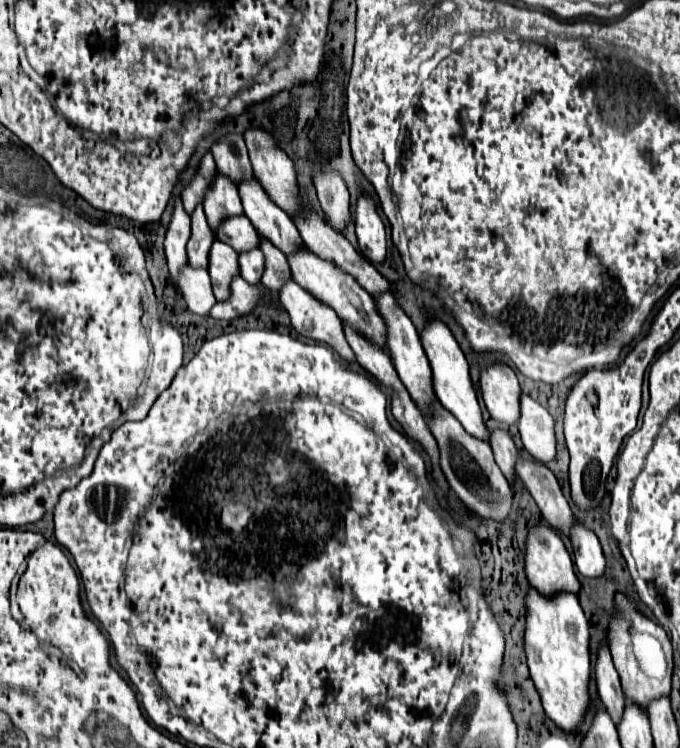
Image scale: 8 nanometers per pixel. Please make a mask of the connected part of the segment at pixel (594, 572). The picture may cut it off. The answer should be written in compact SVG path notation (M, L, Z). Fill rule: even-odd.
M578 522L572 532L572 546L576 554L576 568L586 578L600 578L606 570L606 560L594 532L582 528Z

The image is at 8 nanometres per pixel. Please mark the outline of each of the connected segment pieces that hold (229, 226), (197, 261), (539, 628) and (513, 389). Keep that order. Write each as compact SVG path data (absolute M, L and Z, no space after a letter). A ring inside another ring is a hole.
M232 216L224 220L218 228L218 238L228 242L228 246L232 246L236 252L254 250L260 244L260 236L246 216Z
M202 206L192 214L192 236L188 240L188 262L196 268L208 268L208 250L212 248L212 230L206 222Z
M528 590L526 598L526 656L530 676L540 692L548 718L564 732L576 732L590 706L590 630L574 594L562 592L552 598Z
M492 364L480 376L482 396L490 416L502 424L516 424L520 418L520 384L506 364Z

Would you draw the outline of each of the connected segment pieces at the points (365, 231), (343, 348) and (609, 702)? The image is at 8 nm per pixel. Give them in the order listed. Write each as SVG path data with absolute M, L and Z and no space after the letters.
M360 194L354 212L356 236L360 244L360 252L368 262L384 262L386 258L386 230L384 222L376 212L374 200L366 194Z
M288 280L288 282L282 286L282 290L280 290L280 304L286 308L286 312L288 312L288 316L290 316L290 322L292 322L292 328L294 328L298 334L302 334L302 336L306 336L306 338L310 338L310 340L316 340L316 342L322 342L322 344L332 346L332 348L340 354L340 358L346 360L346 362L350 362L350 364L356 362L356 356L354 356L352 348L348 346L348 342L346 342L346 338L344 338L342 324L340 324L340 320L338 320L338 316L334 314L334 310L330 310L328 306L324 306L322 302L318 302L314 296L310 296L310 294L308 294L304 288L300 288L294 280Z
M600 646L596 660L596 684L602 704L606 706L612 722L620 722L620 710L624 710L624 692L620 688L618 672L612 664L612 656L608 646Z

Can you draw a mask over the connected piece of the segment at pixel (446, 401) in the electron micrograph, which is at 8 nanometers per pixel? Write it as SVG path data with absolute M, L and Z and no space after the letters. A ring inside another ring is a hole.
M426 320L426 328L422 332L422 346L424 346L424 352L430 360L430 366L432 366L432 378L434 378L434 392L440 400L440 404L456 416L456 420L464 426L464 430L480 440L486 440L488 442L488 428L484 424L484 418L482 418L482 410L480 410L480 404L478 404L478 398L476 398L476 390L474 390L474 384L470 380L470 372L468 372L468 362L458 346L458 342L454 340L452 332L446 328L446 324L442 324L440 320Z

